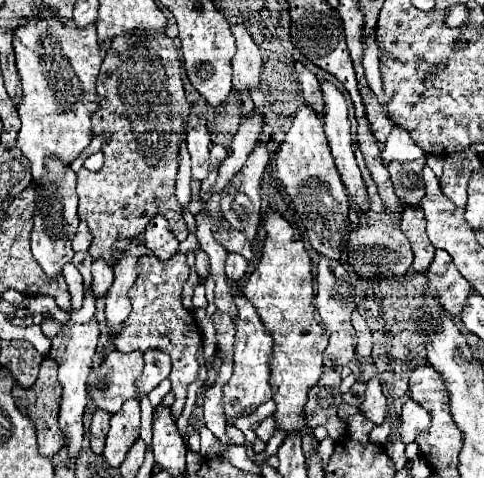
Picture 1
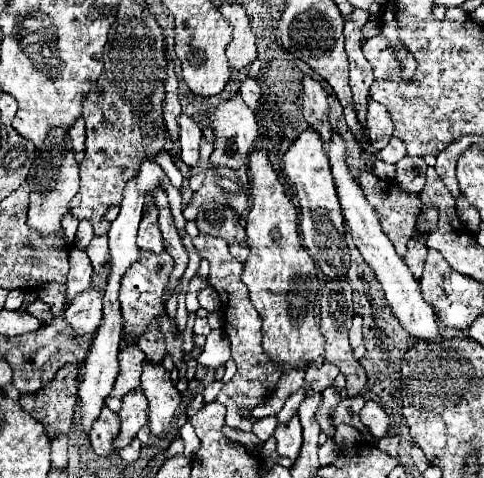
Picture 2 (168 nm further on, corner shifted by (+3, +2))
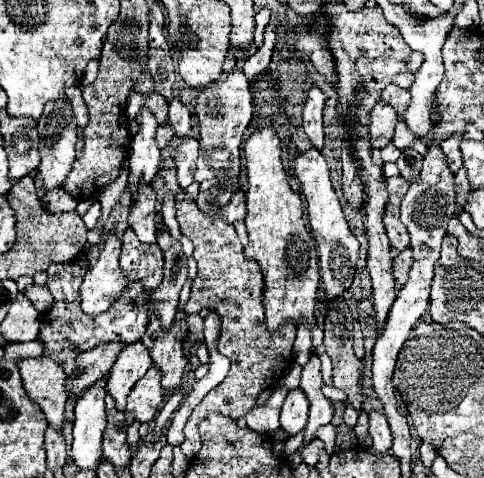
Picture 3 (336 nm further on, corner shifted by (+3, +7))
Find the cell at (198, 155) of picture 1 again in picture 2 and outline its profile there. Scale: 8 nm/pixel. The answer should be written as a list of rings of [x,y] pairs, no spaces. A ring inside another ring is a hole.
[[[179,115],[177,119],[179,123],[179,143],[181,143],[181,159],[193,167],[199,161],[199,143],[203,139],[203,133],[199,129],[199,125],[189,119],[187,115]]]

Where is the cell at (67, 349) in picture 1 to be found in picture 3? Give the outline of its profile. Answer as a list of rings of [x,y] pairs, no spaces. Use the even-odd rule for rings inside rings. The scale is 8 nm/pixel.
[[[109,236],[105,248],[93,268],[87,270],[81,284],[81,310],[89,316],[107,312],[115,300],[123,294],[127,280],[119,268],[119,250],[121,240]]]

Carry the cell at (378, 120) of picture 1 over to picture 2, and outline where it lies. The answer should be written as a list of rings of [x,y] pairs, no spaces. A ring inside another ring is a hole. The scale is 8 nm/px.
[[[369,101],[369,111],[367,111],[367,137],[369,137],[369,145],[375,151],[381,151],[391,135],[393,135],[393,121],[387,113],[387,109],[383,105],[377,105],[375,101]]]

